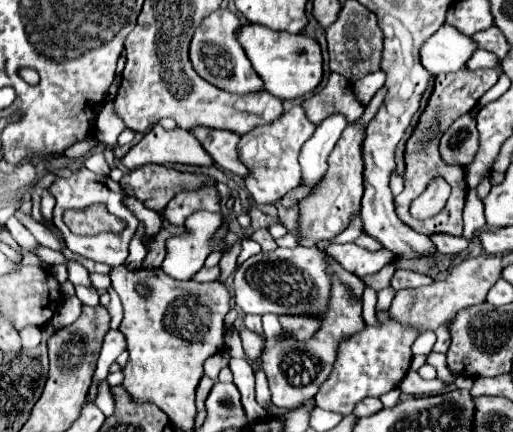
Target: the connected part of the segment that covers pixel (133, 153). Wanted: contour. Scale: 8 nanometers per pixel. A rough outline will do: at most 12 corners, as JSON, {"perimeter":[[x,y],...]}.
{"perimeter":[[159,124],[129,150],[123,164],[211,166],[213,158],[183,128]]}

